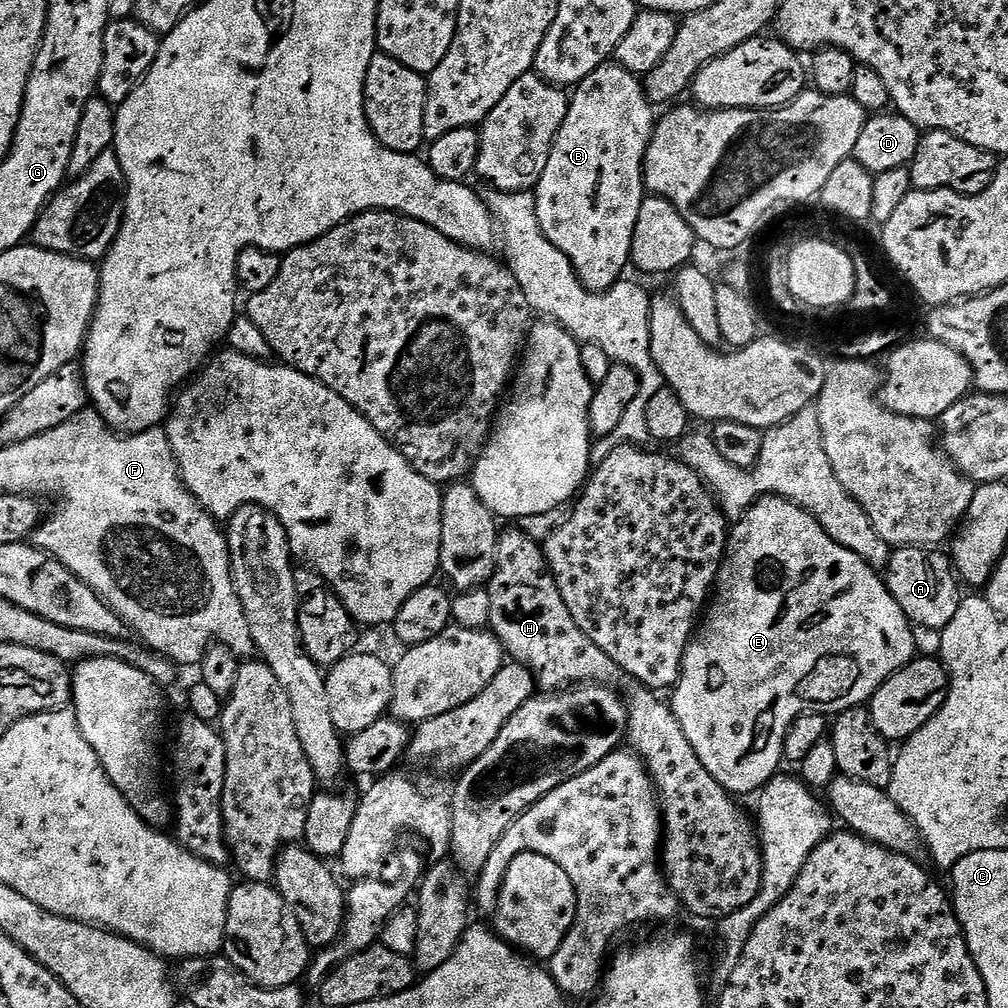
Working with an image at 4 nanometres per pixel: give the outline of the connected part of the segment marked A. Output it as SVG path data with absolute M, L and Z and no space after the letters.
M897 548L889 555L888 567L883 573L884 584L890 590L894 602L902 606L913 625L921 628L942 629L958 611L962 599L961 581L951 559L940 550L931 548Z

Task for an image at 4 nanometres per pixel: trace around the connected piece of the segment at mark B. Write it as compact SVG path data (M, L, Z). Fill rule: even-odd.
M615 62L598 66L598 70L575 85L571 93L568 113L554 138L546 170L542 170L534 195L536 217L542 226L542 234L558 246L566 258L570 258L582 286L586 286L588 292L605 292L625 275L624 267L629 267L634 225L646 198L644 159L657 119L657 109L644 93L641 77Z

